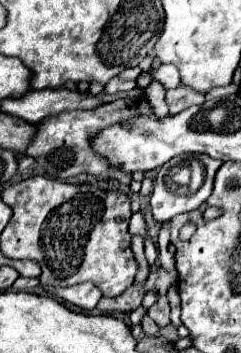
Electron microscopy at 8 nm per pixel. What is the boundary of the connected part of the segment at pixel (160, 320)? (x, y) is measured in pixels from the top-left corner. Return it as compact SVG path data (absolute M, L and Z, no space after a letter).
M159 296L157 302L147 310L147 314L149 314L159 326L171 324L171 320L169 320L169 302L167 302L167 296Z

